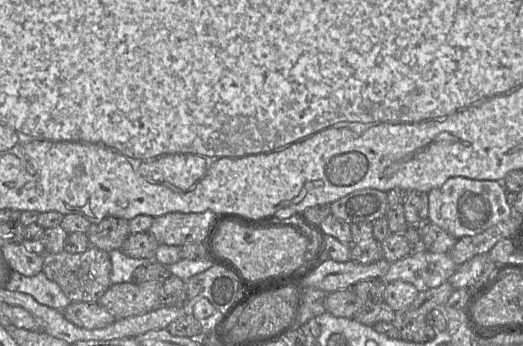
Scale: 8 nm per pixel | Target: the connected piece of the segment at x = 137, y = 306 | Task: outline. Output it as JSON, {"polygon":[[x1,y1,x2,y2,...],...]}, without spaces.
{"polygon":[[129,281,111,284,97,303,113,314,116,319,144,314,160,306,162,283]]}

